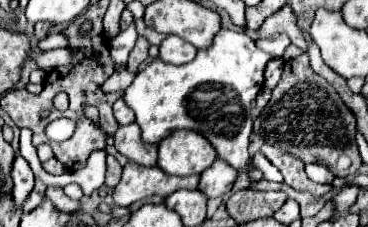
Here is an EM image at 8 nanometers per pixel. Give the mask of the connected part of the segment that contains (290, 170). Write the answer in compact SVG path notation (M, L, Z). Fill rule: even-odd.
M264 143L264 145L262 145L262 153L266 155L266 159L268 159L272 165L276 165L276 167L280 169L280 173L284 175L286 185L290 185L292 189L308 191L308 193L312 193L316 199L322 199L326 193L332 191L332 185L320 185L320 183L310 181L310 179L306 177L302 159L296 159L296 157L290 155L288 151L282 151L280 147L274 147L274 145Z

